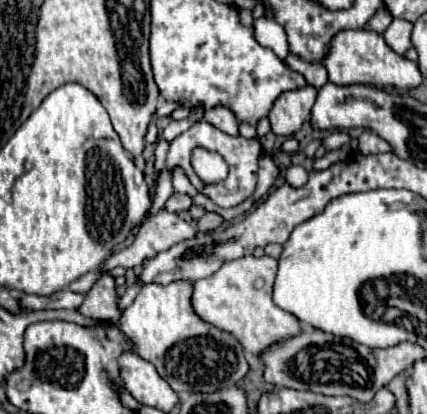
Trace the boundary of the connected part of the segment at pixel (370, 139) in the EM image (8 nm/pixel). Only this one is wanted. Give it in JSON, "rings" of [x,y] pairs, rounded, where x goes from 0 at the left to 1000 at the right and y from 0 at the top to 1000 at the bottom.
{"rings":[[[855,314],[841,329],[841,367],[850,372],[888,372],[888,367],[911,367],[911,362],[916,353],[869,314]]]}

